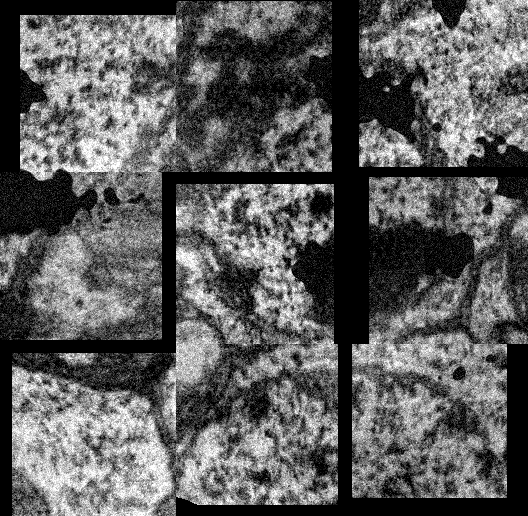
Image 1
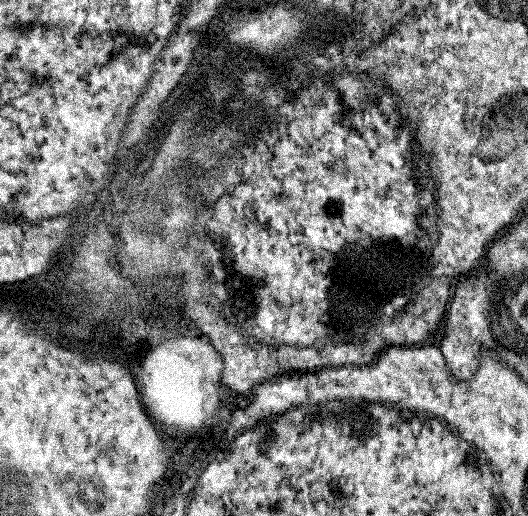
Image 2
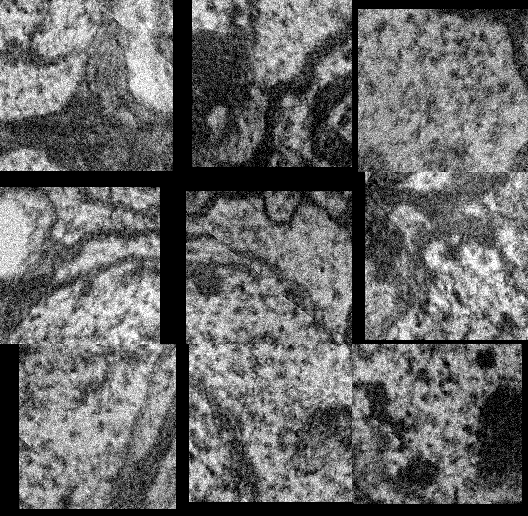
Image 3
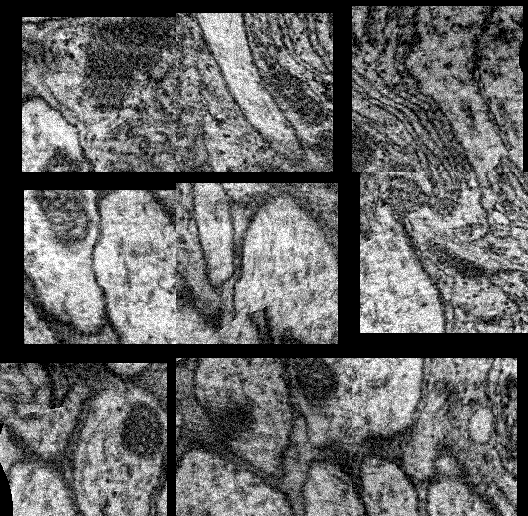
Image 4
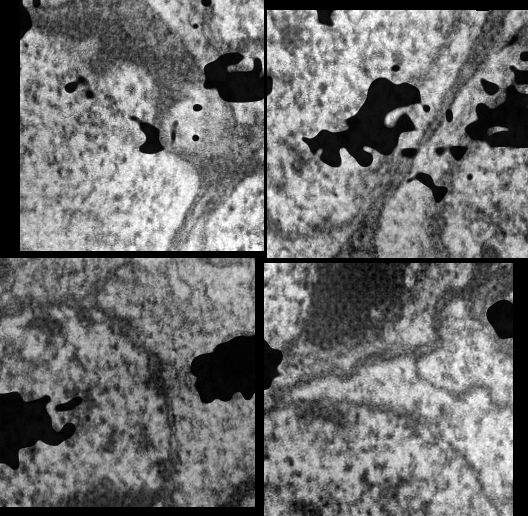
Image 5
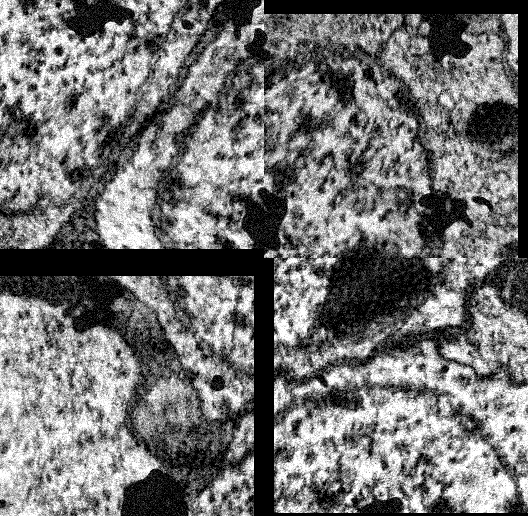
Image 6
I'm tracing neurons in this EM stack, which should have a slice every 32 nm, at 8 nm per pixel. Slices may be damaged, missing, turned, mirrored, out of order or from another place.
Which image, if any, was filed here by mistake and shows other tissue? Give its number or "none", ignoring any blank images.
4

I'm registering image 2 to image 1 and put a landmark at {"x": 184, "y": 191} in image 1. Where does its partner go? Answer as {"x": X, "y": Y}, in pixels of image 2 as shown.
{"x": 199, "y": 186}

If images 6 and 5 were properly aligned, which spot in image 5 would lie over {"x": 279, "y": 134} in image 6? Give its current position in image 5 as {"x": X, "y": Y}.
{"x": 0, "y": 372}

